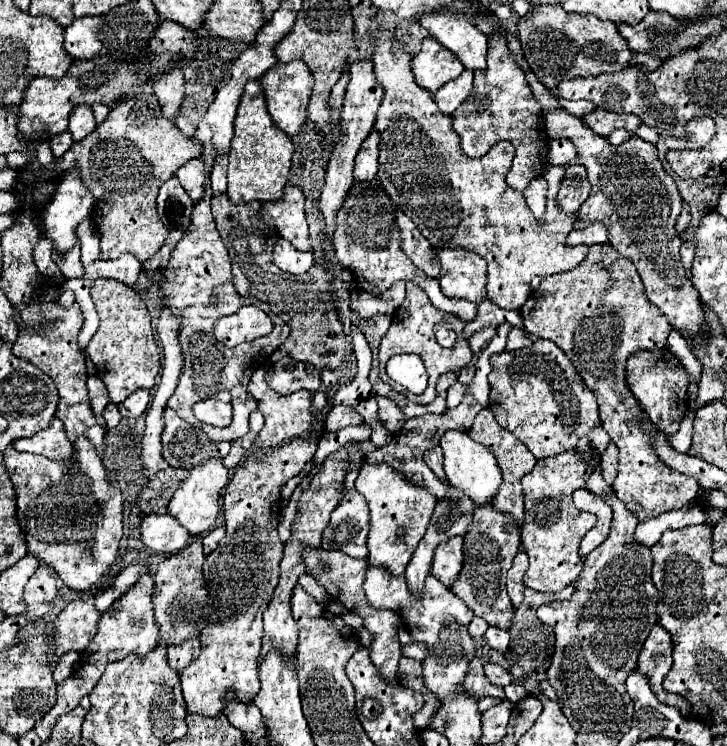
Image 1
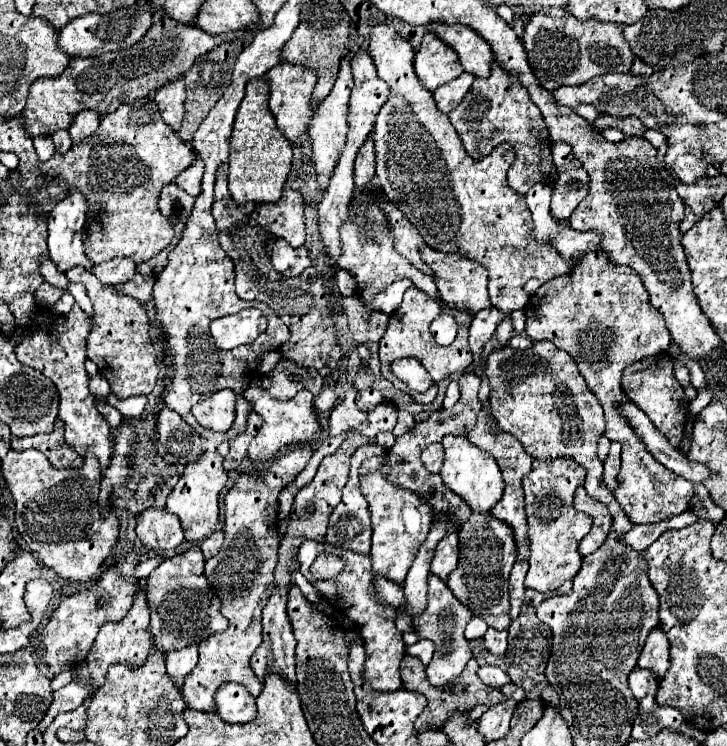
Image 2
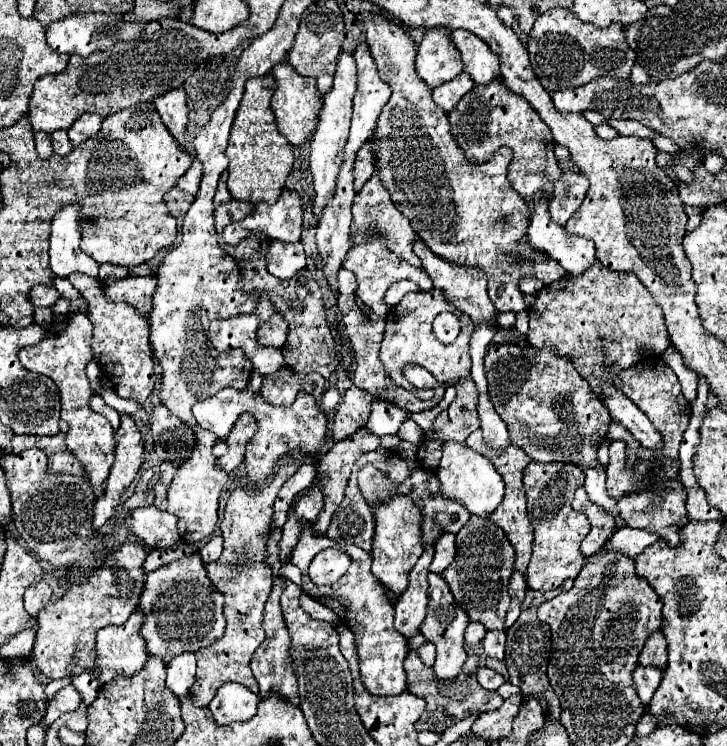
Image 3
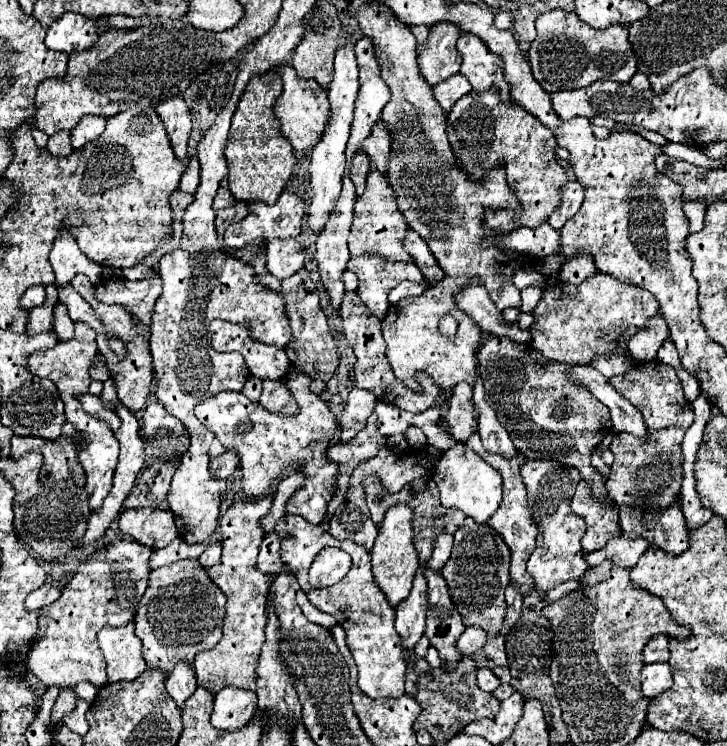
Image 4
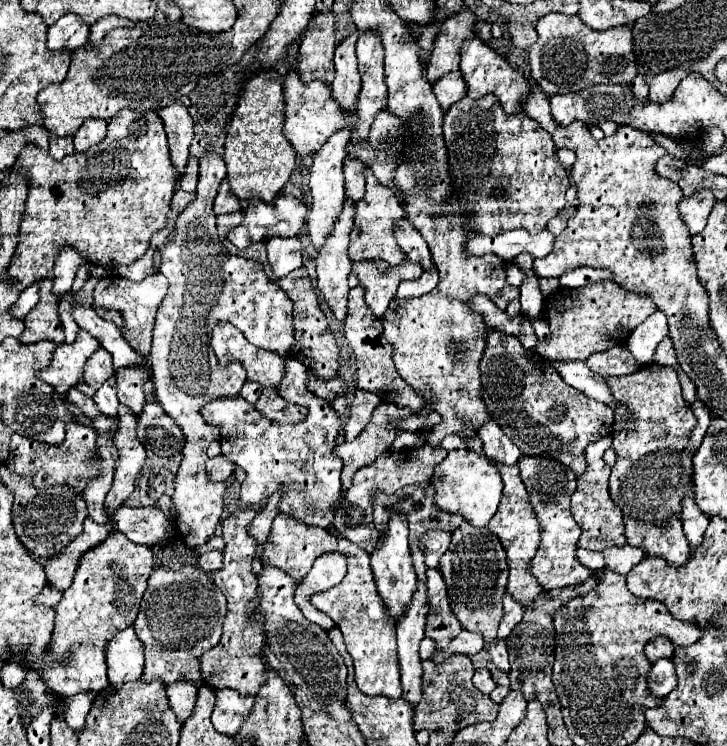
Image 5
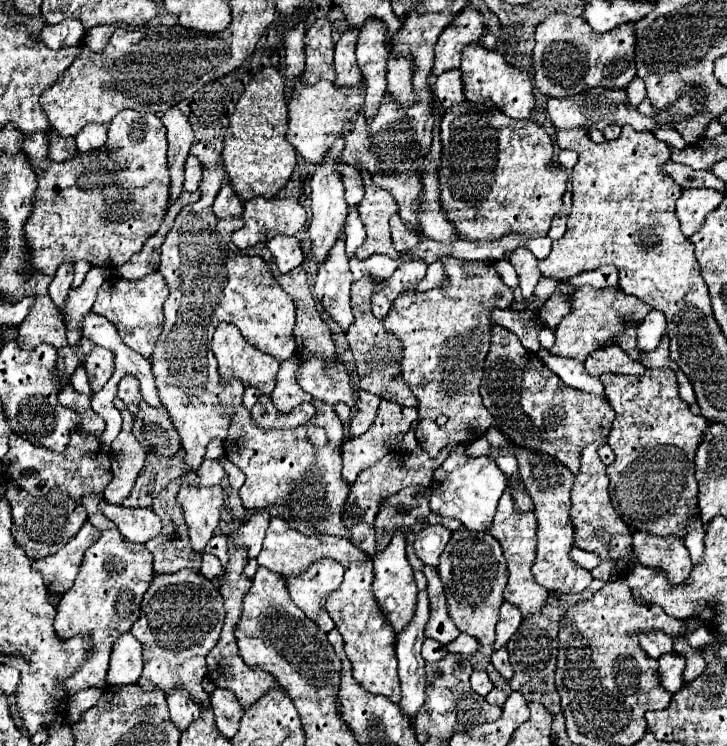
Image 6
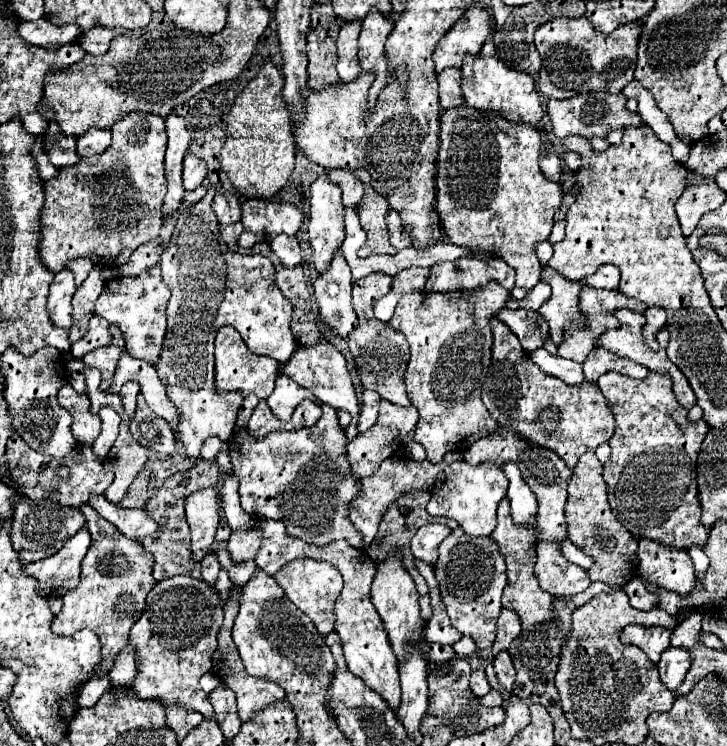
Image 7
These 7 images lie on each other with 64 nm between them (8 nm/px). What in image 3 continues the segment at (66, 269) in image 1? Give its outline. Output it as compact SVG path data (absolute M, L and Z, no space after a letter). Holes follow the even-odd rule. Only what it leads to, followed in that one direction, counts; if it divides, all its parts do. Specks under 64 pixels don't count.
M72 274L68 276L68 280L88 300L88 318L94 324L92 350L100 370L104 370L104 376L114 386L114 392L120 398L128 398L138 404L144 404L156 384L154 356L148 342L148 336L150 336L148 320L126 302L108 302L96 278L90 278L86 274Z

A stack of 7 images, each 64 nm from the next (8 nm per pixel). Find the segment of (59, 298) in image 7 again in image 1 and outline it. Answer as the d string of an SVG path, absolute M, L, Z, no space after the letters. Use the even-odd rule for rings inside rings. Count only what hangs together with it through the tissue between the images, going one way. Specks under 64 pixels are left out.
M72 170L70 174L64 176L64 180L58 184L58 190L52 198L52 202L46 206L44 214L42 214L42 220L44 220L44 234L46 238L52 240L52 248L62 256L66 254L68 250L72 250L76 244L78 244L78 238L76 238L76 226L80 222L84 222L92 210L92 194L86 190L86 186L82 184L80 180L80 174L76 170Z

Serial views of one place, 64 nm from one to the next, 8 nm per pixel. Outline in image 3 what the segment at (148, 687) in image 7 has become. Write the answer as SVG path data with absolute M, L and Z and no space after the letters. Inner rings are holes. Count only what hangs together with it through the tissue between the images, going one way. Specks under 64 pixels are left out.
M198 554L184 556L150 572L138 604L138 608L144 612L140 636L146 640L148 656L156 656L168 664L182 652L196 652L198 648L206 648L208 644L216 642L224 634L226 626L222 604L224 596L208 580L206 568Z

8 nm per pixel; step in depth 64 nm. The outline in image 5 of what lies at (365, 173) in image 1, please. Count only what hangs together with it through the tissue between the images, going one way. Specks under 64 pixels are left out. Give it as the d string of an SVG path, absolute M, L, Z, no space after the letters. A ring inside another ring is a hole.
M346 158L344 160L344 178L346 178L346 196L352 202L360 202L364 198L364 164L360 160Z

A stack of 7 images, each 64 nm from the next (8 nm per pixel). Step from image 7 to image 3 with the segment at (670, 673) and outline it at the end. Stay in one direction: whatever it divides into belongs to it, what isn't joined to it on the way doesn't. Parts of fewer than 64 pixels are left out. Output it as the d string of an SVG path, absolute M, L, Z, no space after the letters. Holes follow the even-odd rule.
M638 666L634 670L634 686L640 696L640 700L648 706L650 698L654 696L656 688L660 686L660 680L664 678L664 670L652 668L652 666Z

